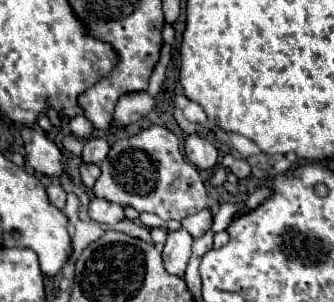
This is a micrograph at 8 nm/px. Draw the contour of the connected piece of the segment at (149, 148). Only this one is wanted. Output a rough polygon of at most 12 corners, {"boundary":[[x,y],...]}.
{"boundary":[[177,136],[117,140],[95,196],[165,222],[209,204]]}

